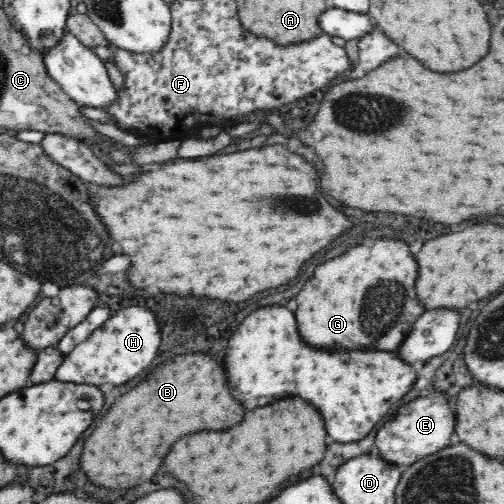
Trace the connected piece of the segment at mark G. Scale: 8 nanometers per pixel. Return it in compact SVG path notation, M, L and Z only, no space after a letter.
M366 238L338 258L320 264L312 278L298 292L296 320L300 336L310 344L326 350L396 350L412 328L412 322L424 312L416 298L418 262L410 254L408 242L394 238Z

